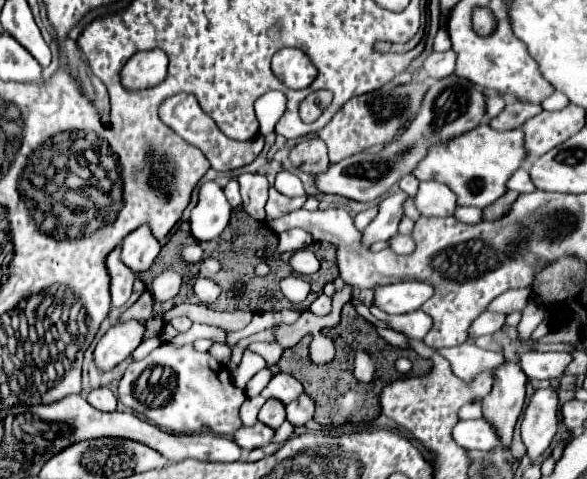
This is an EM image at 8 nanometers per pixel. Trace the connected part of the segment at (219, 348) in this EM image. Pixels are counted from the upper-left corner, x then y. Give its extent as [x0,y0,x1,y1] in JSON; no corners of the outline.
[209,343,232,365]

